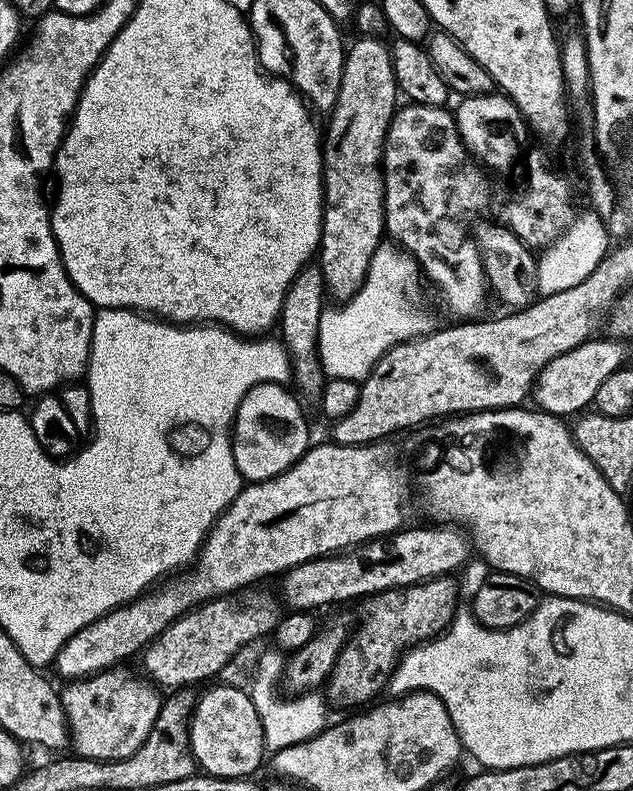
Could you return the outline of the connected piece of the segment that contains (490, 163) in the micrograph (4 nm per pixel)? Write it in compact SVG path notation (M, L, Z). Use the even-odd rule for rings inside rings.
M485 94L483 96L465 96L454 108L456 129L464 139L469 153L485 169L508 168L520 156L524 148L524 139L530 136L530 129L518 106L503 94Z

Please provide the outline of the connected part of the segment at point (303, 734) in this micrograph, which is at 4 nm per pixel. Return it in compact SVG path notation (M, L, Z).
M271 651L262 653L260 661L256 664L256 677L252 680L250 695L260 715L265 745L269 749L275 750L286 746L294 746L298 742L308 740L312 736L323 732L329 723L328 712L330 713L330 708L325 697L312 690L288 698L292 700L283 700L276 693L276 684L278 688L284 674L286 660L279 651Z

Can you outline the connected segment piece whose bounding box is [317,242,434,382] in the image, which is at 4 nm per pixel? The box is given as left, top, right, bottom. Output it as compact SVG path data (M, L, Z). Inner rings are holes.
M381 243L380 249L372 256L364 285L343 301L342 306L325 307L321 314L317 342L325 377L363 382L382 354L396 344L433 331L434 323L415 300L420 292L416 283L421 283L421 280L420 266L407 252L391 243Z

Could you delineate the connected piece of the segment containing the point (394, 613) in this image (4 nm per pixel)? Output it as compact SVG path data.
M451 575L436 576L433 580L426 580L422 584L411 584L409 588L395 588L380 592L377 596L369 596L359 605L361 606L360 620L358 616L358 623L345 642L344 649L338 654L332 672L326 681L326 689L328 688L326 700L333 709L352 708L348 710L354 710L357 709L354 707L358 704L369 705L372 702L370 700L378 692L385 691L388 681L392 678L392 671L395 670L396 665L400 663L401 656L409 648L440 635L452 623L452 618L458 611L456 599L460 596L452 579Z

